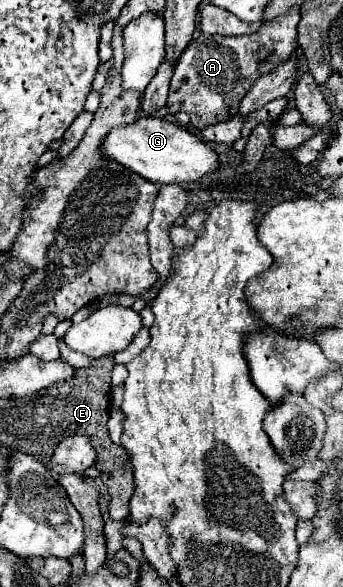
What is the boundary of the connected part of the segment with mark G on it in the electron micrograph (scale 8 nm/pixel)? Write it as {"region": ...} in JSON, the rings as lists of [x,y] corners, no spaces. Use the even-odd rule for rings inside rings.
{"region":[[[139,118],[133,126],[113,128],[103,144],[103,154],[159,184],[189,184],[219,168],[217,152],[189,130],[159,118]]]}

